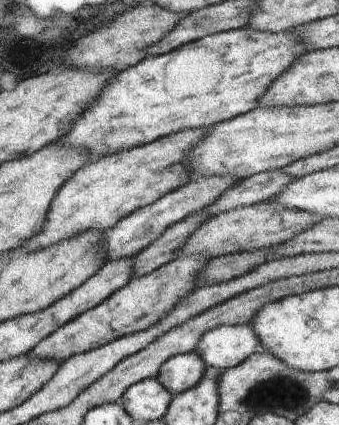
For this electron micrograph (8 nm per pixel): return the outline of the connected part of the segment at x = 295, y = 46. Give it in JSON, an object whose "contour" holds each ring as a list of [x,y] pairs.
{"contour":[[[247,25],[240,29],[204,36],[159,56],[147,56],[135,66],[119,71],[109,84],[105,84],[97,94],[95,102],[79,116],[69,134],[58,142],[91,152],[90,162],[101,156],[149,144],[157,138],[181,130],[210,128],[257,108],[259,98],[269,90],[273,80],[285,74],[293,66],[293,62],[307,52],[309,50],[299,38],[297,29],[261,32]]]}

